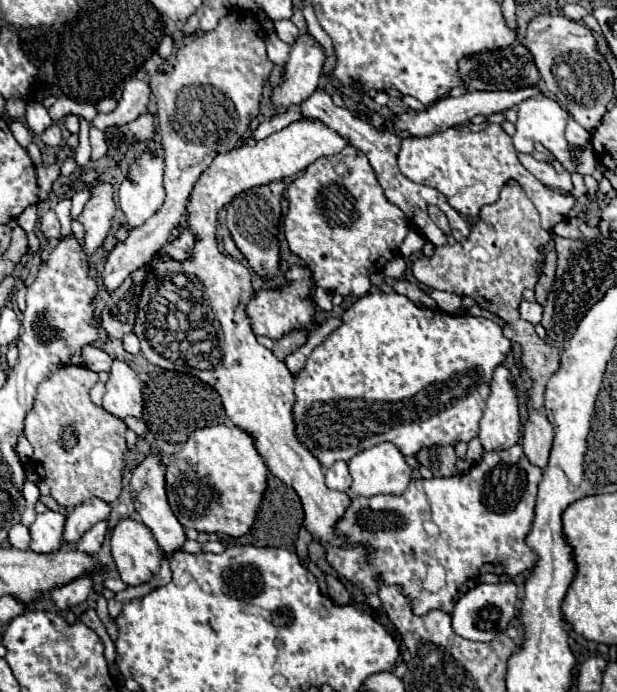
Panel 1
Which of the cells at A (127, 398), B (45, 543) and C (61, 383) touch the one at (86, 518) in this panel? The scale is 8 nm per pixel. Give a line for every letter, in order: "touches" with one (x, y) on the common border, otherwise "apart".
A: apart
B: touches (63, 531)
C: touches (90, 498)

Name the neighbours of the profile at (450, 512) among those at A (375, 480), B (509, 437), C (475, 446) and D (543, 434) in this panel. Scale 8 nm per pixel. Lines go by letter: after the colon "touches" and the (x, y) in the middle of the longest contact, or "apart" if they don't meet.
A: touches (384, 494)
B: touches (502, 449)
C: touches (479, 459)
D: touches (528, 457)

